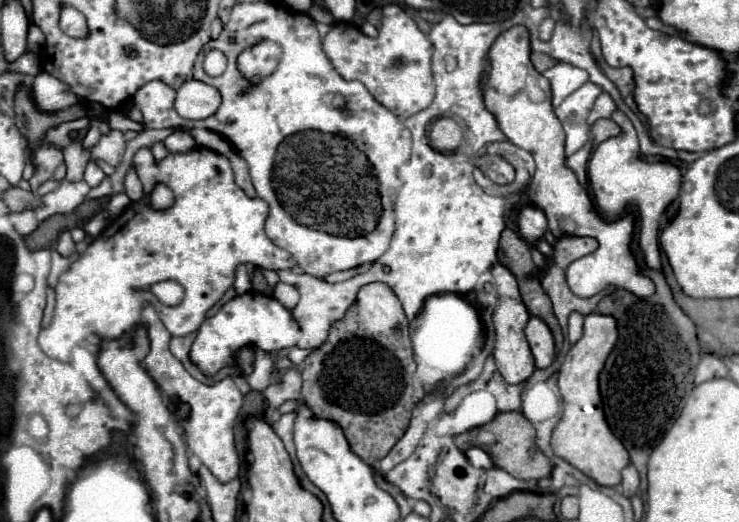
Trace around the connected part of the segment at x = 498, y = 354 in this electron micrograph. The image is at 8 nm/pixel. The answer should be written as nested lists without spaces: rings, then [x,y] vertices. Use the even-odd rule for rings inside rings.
[[[498,264],[492,268],[492,276],[498,284],[498,294],[500,294],[500,302],[494,308],[494,316],[492,316],[494,330],[496,330],[496,344],[494,344],[496,368],[508,384],[520,384],[520,382],[528,380],[534,372],[534,356],[532,356],[530,346],[528,346],[526,336],[524,336],[524,328],[526,328],[530,314],[528,314],[528,308],[524,306],[524,302],[520,298],[520,290],[518,290],[518,282],[516,282],[514,274],[506,266]]]

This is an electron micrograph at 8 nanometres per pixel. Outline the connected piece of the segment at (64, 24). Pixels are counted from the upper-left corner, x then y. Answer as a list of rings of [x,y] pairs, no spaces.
[[[64,6],[62,8],[62,14],[60,14],[60,28],[68,36],[82,38],[82,36],[86,36],[86,18],[76,8]]]

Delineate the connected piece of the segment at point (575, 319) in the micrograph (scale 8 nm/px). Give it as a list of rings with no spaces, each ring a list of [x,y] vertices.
[[[572,312],[570,314],[570,322],[568,322],[570,344],[574,344],[582,336],[582,324],[584,324],[584,316],[578,316],[578,312]]]

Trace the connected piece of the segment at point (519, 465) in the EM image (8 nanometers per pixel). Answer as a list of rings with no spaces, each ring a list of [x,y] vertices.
[[[500,412],[488,426],[486,430],[496,432],[496,440],[490,446],[484,446],[488,450],[488,454],[492,454],[492,462],[494,466],[506,470],[508,474],[512,474],[514,478],[520,480],[540,480],[550,476],[552,472],[552,462],[548,456],[544,456],[536,444],[534,444],[534,426],[530,424],[530,420],[526,420],[522,416],[522,412]]]

